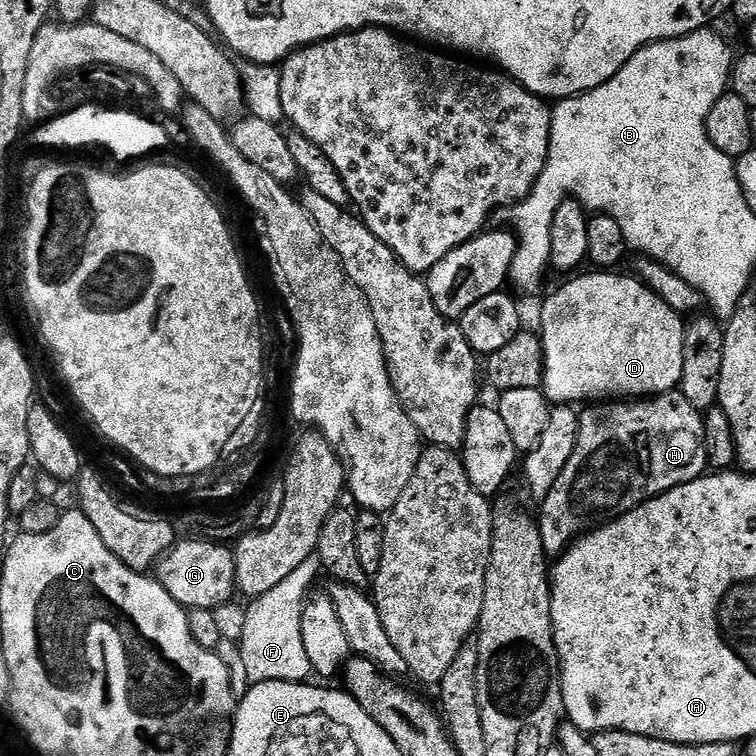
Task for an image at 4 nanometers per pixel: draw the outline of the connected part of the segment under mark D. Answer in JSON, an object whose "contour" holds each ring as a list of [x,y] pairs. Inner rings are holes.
{"contour":[[[592,270],[589,271],[589,273],[589,276],[577,275],[575,278],[572,278],[577,278],[577,280],[572,280],[569,282],[569,284],[562,285],[561,288],[558,289],[557,292],[545,302],[544,309],[542,309],[540,312],[540,329],[538,329],[538,335],[540,337],[540,344],[542,347],[544,347],[544,382],[542,385],[542,391],[544,395],[548,397],[549,401],[551,401],[553,405],[576,406],[579,405],[579,400],[588,400],[584,402],[612,402],[617,398],[651,398],[653,396],[663,396],[665,392],[673,391],[673,389],[679,385],[680,379],[682,378],[682,350],[684,349],[684,330],[682,327],[681,317],[672,311],[672,307],[669,306],[667,302],[661,300],[656,293],[650,291],[648,287],[640,283],[639,279],[633,278],[631,275],[629,275],[630,277],[616,276],[620,274],[617,274],[612,270]]]}

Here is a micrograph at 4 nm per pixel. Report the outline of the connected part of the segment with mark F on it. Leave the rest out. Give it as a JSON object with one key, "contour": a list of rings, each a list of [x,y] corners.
{"contour":[[[315,552],[306,558],[297,569],[278,582],[274,590],[255,597],[245,611],[245,628],[238,641],[240,664],[249,685],[262,682],[286,682],[299,684],[313,675],[310,658],[302,646],[302,610],[309,599],[312,582],[321,575],[321,556]]]}

